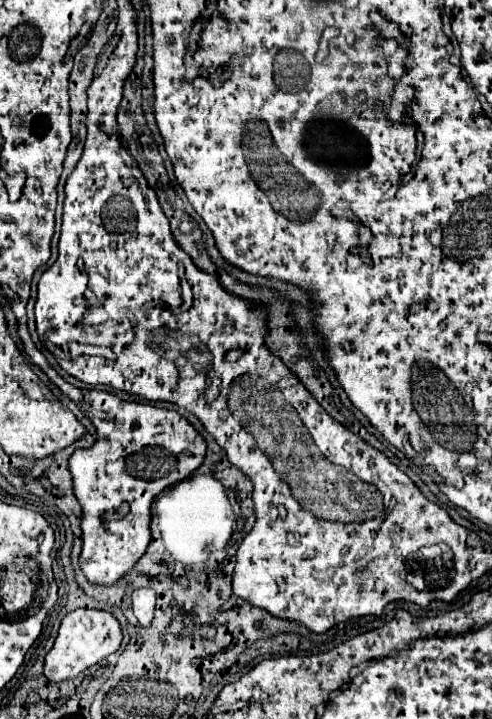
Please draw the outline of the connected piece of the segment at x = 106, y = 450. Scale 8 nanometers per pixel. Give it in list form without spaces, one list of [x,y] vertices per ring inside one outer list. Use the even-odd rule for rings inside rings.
[[[42,352],[34,354],[34,358],[38,358],[38,368],[48,376],[48,380],[70,400],[90,400],[94,404],[92,422],[100,438],[90,450],[76,450],[72,454],[70,472],[74,478],[74,492],[84,510],[84,546],[80,566],[90,582],[112,586],[134,568],[148,548],[152,500],[162,490],[192,476],[192,472],[202,466],[206,440],[174,410],[140,402],[124,402],[114,394],[98,390],[80,390],[58,376]],[[144,446],[148,446],[148,454],[138,454]]]

